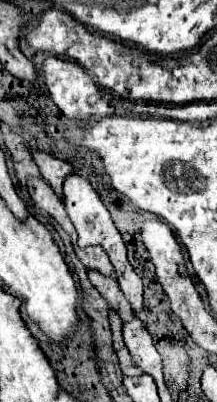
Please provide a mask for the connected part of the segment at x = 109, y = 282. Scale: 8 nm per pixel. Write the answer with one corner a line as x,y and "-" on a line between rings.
89,271
89,279
91,279
93,287
103,295
109,309
119,313
123,323
129,323
135,317
131,307
129,307
129,301
123,297
123,293
121,293
121,289
113,277
105,277
99,271

